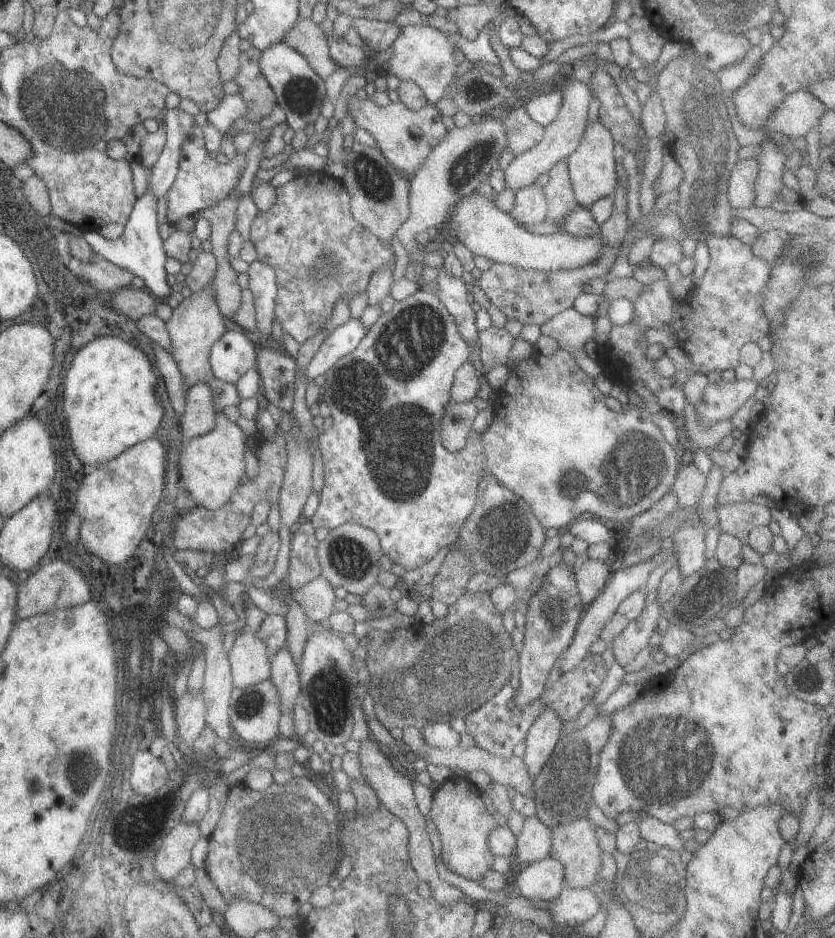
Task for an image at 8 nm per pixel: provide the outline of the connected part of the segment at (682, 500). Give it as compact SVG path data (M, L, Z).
M680 465L675 473L670 493L676 498L677 507L690 509L703 502L702 490L706 475L699 472L695 465Z

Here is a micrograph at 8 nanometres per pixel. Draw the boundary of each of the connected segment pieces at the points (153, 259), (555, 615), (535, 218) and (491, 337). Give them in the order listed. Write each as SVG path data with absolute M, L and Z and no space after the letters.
M147 185L142 196L134 202L132 211L123 224L123 230L115 240L104 239L95 230L84 230L82 239L91 247L95 256L103 257L107 262L128 270L133 276L139 276L147 291L157 300L165 301L171 291L170 286L165 281L167 273L164 269L164 262L167 256L162 247L162 240L158 235L155 204L156 200L150 194Z
M558 563L551 567L541 579L539 586L528 596L526 602L526 614L524 623L524 637L522 647L518 653L517 666L519 673L519 689L512 693L511 710L514 713L520 712L520 706L533 701L544 691L548 674L554 671L555 661L560 657L560 654L567 648L567 645L573 638L575 627L578 620L581 618L584 607L579 593L576 589L574 572L572 567L567 568L562 563Z
M527 185L514 191L514 200L509 216L520 226L529 226L543 222L547 205L542 187Z
M489 326L485 330L478 331L476 344L479 344L479 362L485 373L494 366L501 364L507 366L507 354L514 339L504 327Z

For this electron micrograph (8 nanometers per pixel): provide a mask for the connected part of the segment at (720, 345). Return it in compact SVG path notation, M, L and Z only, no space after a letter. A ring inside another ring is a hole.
M709 234L705 240L707 252L709 253L709 264L701 277L701 280L692 287L688 293L677 304L673 305L672 317L665 329L669 329L678 342L679 350L686 353L692 362L691 371L707 374L721 372L727 369L734 369L738 366L738 352L747 343L755 343L759 338L768 335L767 320L757 310L757 292L765 286L771 264L765 260L757 260L749 245L743 244L735 237L717 237Z

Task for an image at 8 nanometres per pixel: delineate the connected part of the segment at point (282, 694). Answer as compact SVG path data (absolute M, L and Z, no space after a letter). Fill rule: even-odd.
M284 646L270 660L268 679L278 694L280 717L278 718L277 736L286 739L298 738L292 723L292 708L295 706L296 696L300 691L298 668Z

